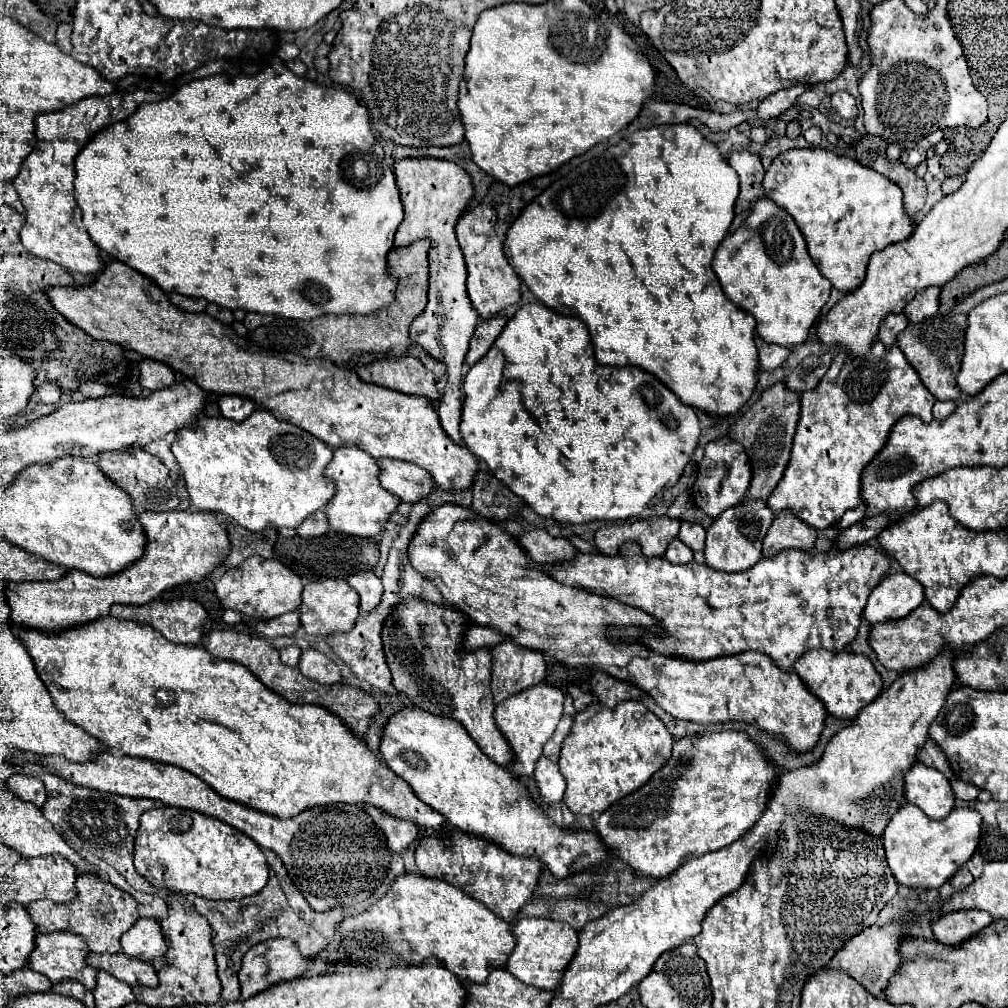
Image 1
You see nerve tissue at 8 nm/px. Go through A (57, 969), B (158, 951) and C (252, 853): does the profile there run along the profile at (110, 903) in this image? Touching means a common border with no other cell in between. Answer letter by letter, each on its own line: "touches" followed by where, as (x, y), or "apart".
A: touches (68, 932)
B: touches (125, 931)
C: apart

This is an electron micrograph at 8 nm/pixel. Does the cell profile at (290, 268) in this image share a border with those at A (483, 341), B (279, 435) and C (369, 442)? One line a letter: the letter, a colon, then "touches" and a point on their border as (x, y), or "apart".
A: apart
B: apart
C: touches (139, 272)

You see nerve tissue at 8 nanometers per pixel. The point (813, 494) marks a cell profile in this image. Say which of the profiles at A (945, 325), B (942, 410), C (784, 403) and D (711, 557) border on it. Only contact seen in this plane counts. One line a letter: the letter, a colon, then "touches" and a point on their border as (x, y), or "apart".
A: touches (915, 371)
B: touches (932, 409)
C: touches (790, 448)
D: touches (769, 509)

